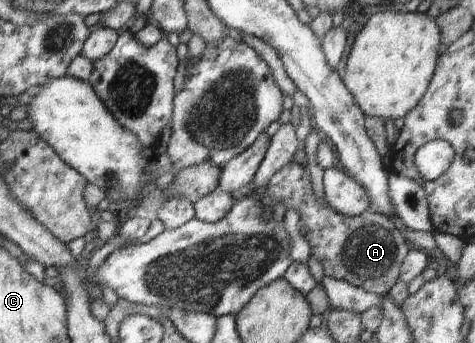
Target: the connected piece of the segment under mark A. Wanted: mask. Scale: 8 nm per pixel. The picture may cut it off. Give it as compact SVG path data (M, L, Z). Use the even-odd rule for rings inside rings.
M294 160L276 171L267 185L266 195L274 201L273 205L280 202L286 211L295 209L300 214L300 220L303 219L307 230L304 237L310 245L310 253L322 264L324 277L348 281L375 295L388 295L410 251L406 239L396 229L392 219L372 209L359 217L337 213L326 199L316 198L310 172Z

